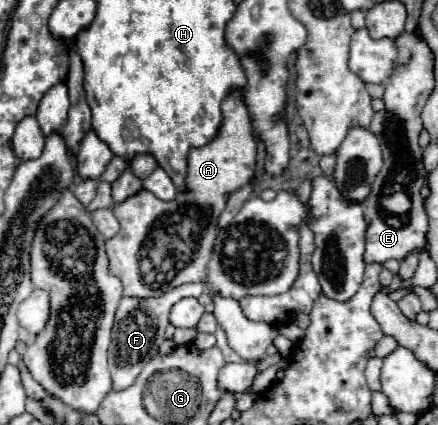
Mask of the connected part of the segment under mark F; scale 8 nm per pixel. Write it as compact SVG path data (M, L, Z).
M186 283L180 287L174 287L160 297L148 297L148 299L138 299L138 297L122 297L118 309L116 309L116 321L112 329L112 345L110 345L110 373L114 381L114 391L130 387L136 377L140 375L142 367L158 353L160 343L166 339L164 331L168 327L168 313L172 305L184 297L200 297L204 291L204 283Z

